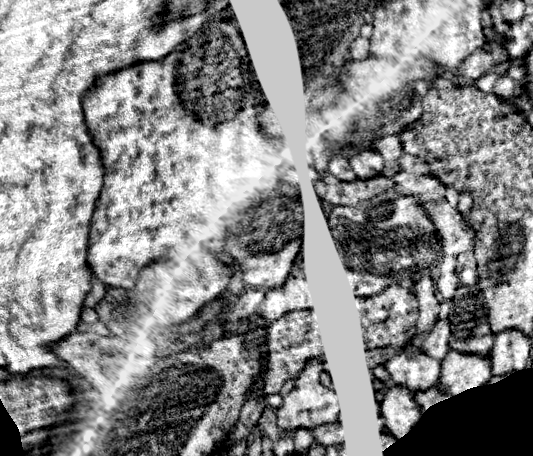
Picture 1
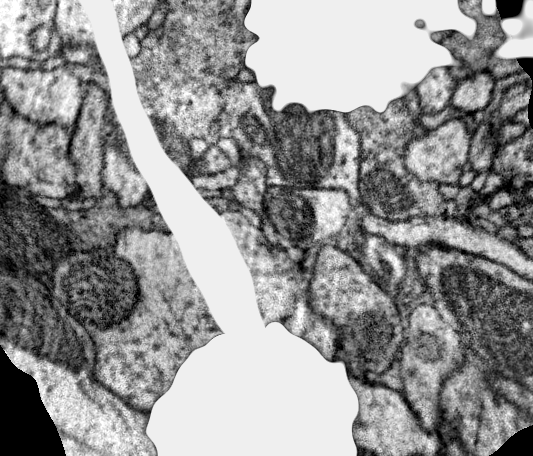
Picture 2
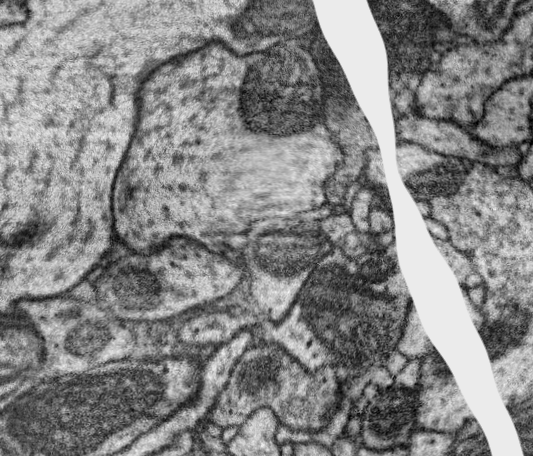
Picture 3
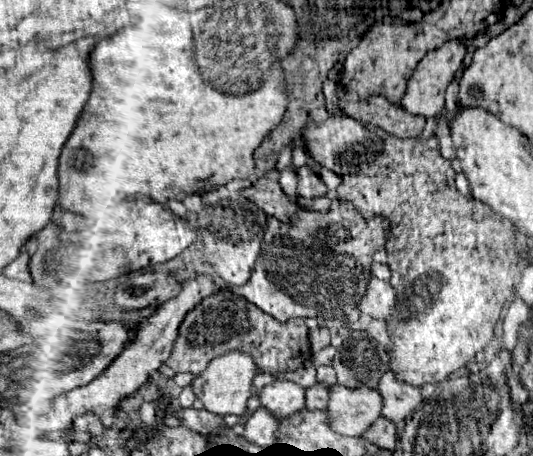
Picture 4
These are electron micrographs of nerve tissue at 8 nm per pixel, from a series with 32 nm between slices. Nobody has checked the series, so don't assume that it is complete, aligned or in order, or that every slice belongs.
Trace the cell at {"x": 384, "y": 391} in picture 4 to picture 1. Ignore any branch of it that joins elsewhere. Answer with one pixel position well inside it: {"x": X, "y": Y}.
{"x": 510, "y": 353}

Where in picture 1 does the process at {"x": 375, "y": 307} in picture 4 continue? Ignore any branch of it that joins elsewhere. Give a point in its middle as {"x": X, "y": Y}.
{"x": 459, "y": 238}

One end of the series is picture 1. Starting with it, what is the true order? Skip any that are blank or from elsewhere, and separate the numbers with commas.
1, 3, 2, 4

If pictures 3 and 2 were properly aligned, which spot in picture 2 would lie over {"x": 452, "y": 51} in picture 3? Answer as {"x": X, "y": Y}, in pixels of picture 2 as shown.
{"x": 3, "y": 177}

